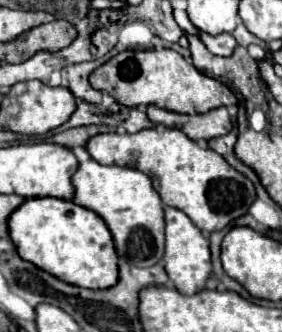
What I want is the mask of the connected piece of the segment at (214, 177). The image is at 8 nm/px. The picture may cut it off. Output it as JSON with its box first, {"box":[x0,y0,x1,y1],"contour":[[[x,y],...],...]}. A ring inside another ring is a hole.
{"box":[88,126,256,234],"contour":[[[154,126],[136,134],[98,134],[90,138],[88,152],[100,164],[116,164],[152,174],[152,184],[166,206],[178,208],[206,234],[224,230],[236,218],[244,216],[256,200],[254,184],[232,168],[218,152],[200,148],[178,128]]]}

